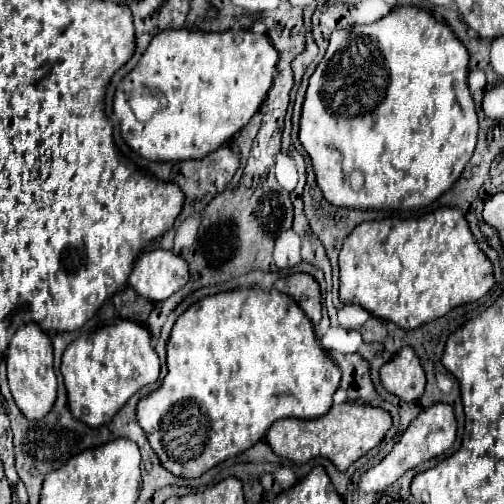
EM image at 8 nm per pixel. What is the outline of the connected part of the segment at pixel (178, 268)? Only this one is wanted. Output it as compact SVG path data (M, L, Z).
M166 249L146 251L134 263L130 273L130 285L140 297L150 301L164 301L180 291L190 279L186 261Z

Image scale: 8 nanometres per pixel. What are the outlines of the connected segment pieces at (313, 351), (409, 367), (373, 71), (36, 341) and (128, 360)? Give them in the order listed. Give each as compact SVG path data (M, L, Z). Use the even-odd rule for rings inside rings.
M260 287L234 289L234 291L204 297L202 301L190 305L178 317L178 321L172 329L172 335L168 339L168 373L166 373L166 377L162 379L162 383L156 391L152 391L150 395L146 395L138 401L136 419L138 419L140 427L144 429L148 441L150 441L152 449L156 451L156 455L158 455L160 463L164 465L164 469L168 469L176 477L200 477L202 473L216 467L218 463L222 463L230 457L236 457L242 451L250 449L254 443L258 443L264 437L268 427L278 419L286 419L286 417L298 417L298 419L324 417L332 407L332 395L336 393L338 383L340 383L340 369L336 367L332 357L320 347L320 343L314 335L314 325L310 323L306 313L302 313L300 305L292 297L286 297L284 293L278 293L276 289L268 289L268 291L260 289Z
M402 347L380 369L380 381L386 391L398 395L404 401L416 401L426 387L424 369L412 347Z
M396 7L384 19L372 25L356 25L350 29L334 31L330 37L330 45L326 49L326 55L322 57L322 61L318 63L316 71L310 77L306 99L302 105L302 117L300 117L300 141L308 151L308 155L312 157L316 181L324 197L336 207L350 207L350 209L422 209L437 200L444 191L448 191L458 181L478 141L478 115L466 85L466 77L468 77L466 47L456 39L456 35L446 23L436 21L434 15L426 9ZM354 171L360 171L364 175L364 187L360 191L354 191L350 185L350 173Z
M34 323L22 325L14 333L14 339L10 341L6 363L8 363L10 393L12 393L18 409L28 419L46 417L50 413L54 401L56 401L56 373L54 373L54 365L52 365L52 343L50 343L50 337Z
M122 319L114 325L102 327L94 335L72 341L62 355L60 371L74 417L90 427L98 427L108 423L132 393L158 379L160 361L152 347L150 331L140 323Z

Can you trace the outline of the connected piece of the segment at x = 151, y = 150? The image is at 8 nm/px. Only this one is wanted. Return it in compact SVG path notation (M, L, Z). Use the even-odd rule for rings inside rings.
M164 29L150 41L142 61L120 81L114 95L114 113L122 123L124 141L142 157L150 161L184 161L206 157L226 141L230 141L258 111L274 79L274 65L278 61L278 51L266 35L256 35L248 29L228 29L222 33L190 31L190 29ZM138 85L160 87L168 99L168 105L158 113L152 113L146 121L136 119L134 109L130 107L130 89Z

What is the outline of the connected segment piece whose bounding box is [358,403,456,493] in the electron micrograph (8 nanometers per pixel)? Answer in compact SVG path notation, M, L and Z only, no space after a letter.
M438 403L438 405L432 405L428 409L422 409L420 415L404 431L404 435L400 437L400 441L392 447L392 451L378 465L370 467L362 475L362 479L358 481L360 491L364 491L364 493L376 493L376 491L386 489L398 477L402 477L406 471L418 467L424 461L430 461L430 459L442 455L446 449L452 447L454 439L456 439L456 417L454 417L454 411L452 411L450 405Z

